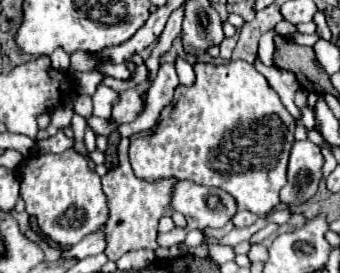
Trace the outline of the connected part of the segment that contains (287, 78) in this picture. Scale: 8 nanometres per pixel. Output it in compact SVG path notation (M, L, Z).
M258 58L253 63L256 70L263 74L270 86L278 92L280 100L282 100L282 106L294 116L294 118L300 118L302 116L302 110L294 104L294 92L296 92L296 86L298 86L298 80L292 72L282 72L282 69L272 66L265 66Z

